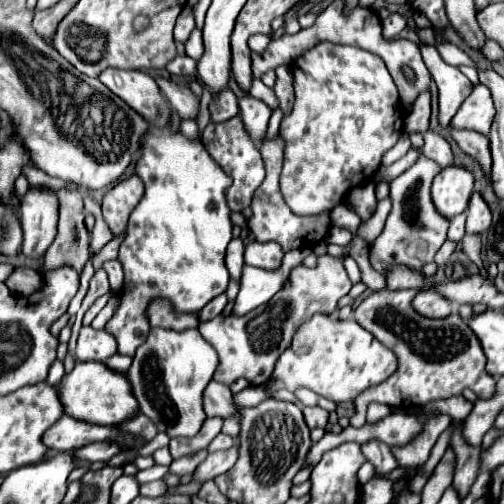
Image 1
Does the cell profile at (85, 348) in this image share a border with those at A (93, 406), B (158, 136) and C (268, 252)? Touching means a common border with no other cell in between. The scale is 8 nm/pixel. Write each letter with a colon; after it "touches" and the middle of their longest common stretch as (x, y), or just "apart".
A: touches (92, 360)
B: touches (114, 338)
C: apart

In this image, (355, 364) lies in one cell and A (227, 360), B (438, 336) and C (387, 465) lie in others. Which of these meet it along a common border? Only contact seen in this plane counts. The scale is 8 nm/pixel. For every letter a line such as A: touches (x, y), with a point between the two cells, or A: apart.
A: touches (291, 339)
B: touches (383, 346)
C: apart

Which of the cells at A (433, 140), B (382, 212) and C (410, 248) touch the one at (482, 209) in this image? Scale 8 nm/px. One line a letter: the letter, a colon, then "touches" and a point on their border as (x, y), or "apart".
A: apart
B: apart
C: apart

